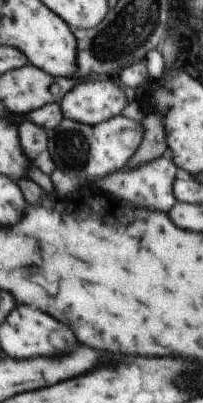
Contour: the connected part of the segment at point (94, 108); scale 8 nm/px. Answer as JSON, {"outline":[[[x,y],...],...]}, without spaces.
{"outline":[[[78,80],[60,101],[64,117],[87,125],[97,125],[120,115],[127,104],[122,85],[117,80]]]}

